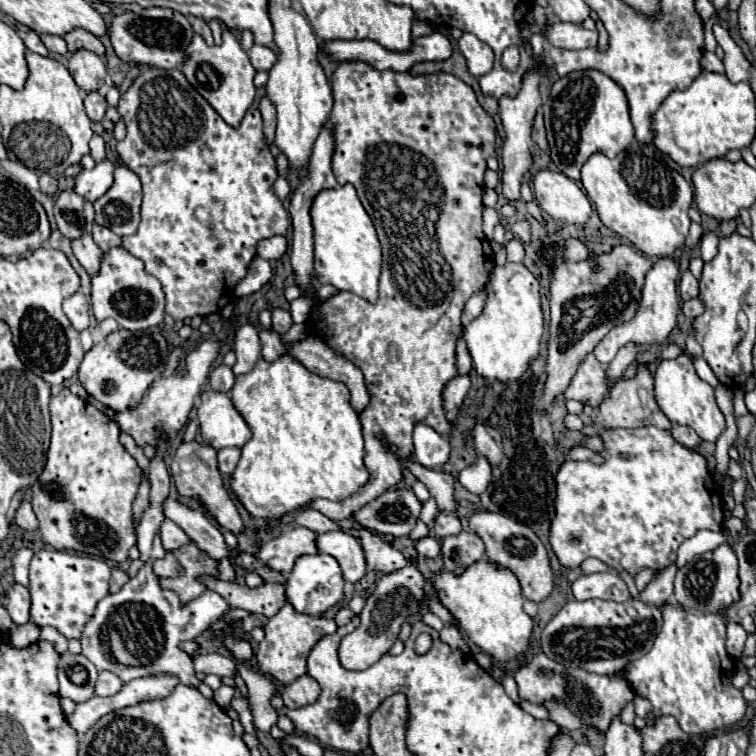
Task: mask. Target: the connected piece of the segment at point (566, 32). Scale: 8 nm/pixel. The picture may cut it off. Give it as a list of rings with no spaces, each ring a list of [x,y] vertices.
[[[556,21],[544,37],[548,39],[550,45],[560,47],[560,49],[586,49],[586,47],[596,47],[598,43],[598,31],[588,31],[584,27],[574,27],[572,23],[562,23]]]

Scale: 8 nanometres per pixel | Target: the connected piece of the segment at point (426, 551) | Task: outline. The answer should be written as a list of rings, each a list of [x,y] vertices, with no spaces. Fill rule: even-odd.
[[[422,537],[416,541],[416,551],[426,559],[440,557],[440,543],[434,537]]]

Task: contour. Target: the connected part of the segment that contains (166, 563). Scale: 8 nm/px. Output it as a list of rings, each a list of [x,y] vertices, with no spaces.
[[[168,553],[164,559],[158,559],[154,563],[154,573],[158,577],[174,577],[174,575],[178,575],[178,571],[182,571],[182,569],[180,569],[178,563],[174,563],[174,555],[172,553]]]

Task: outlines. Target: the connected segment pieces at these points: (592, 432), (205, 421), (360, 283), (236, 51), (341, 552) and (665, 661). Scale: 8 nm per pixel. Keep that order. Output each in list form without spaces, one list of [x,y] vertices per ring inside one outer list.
[[[640,367],[638,375],[634,379],[626,379],[626,381],[618,381],[616,387],[604,397],[604,401],[598,405],[590,427],[584,425],[582,433],[586,437],[596,437],[600,435],[602,429],[622,429],[622,427],[644,427],[644,425],[654,425],[658,429],[670,429],[672,423],[670,419],[666,419],[666,415],[660,411],[660,407],[656,405],[654,399],[654,383],[652,383],[652,375],[648,371],[648,367]]]
[[[206,389],[202,393],[198,421],[202,441],[214,449],[242,447],[252,437],[244,417],[236,411],[230,397],[220,391]]]
[[[350,183],[320,191],[310,211],[314,225],[314,271],[320,283],[330,283],[338,291],[356,293],[370,303],[378,301],[378,279],[382,269],[382,247],[372,225],[372,219],[364,211],[354,187]]]
[[[224,29],[222,45],[208,45],[202,35],[194,35],[190,43],[190,59],[182,65],[182,73],[230,127],[238,127],[242,123],[242,117],[246,115],[248,107],[256,97],[256,69],[252,67],[246,51],[242,49],[236,33]]]
[[[328,531],[318,535],[318,551],[332,555],[344,573],[344,579],[350,583],[360,581],[366,575],[366,557],[360,541],[342,531]]]
[[[668,603],[664,605],[664,627],[658,633],[654,647],[642,659],[628,663],[618,675],[632,685],[636,695],[652,703],[654,717],[672,715],[676,717],[676,721],[686,733],[708,735],[708,733],[736,725],[746,713],[746,699],[742,697],[742,691],[732,685],[732,675],[736,665],[730,659],[724,641],[726,641],[726,621],[722,615],[712,615],[712,613],[694,615],[674,603]]]

